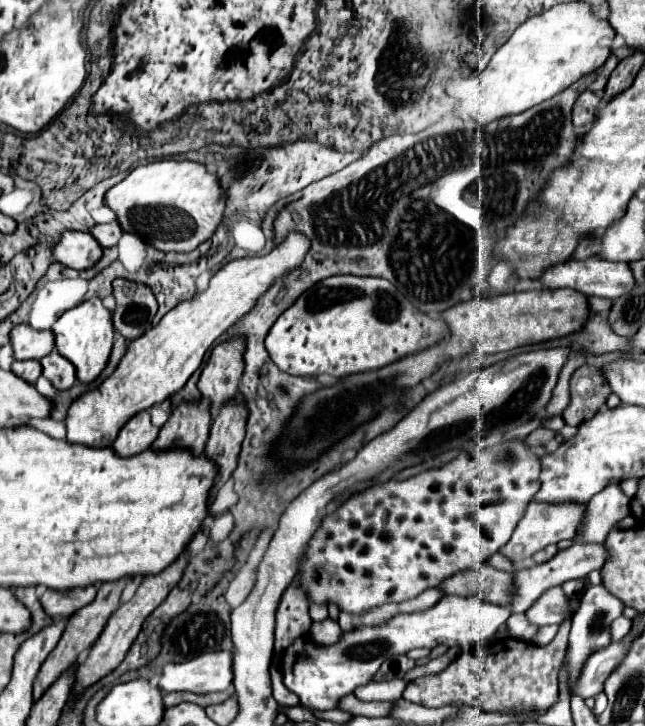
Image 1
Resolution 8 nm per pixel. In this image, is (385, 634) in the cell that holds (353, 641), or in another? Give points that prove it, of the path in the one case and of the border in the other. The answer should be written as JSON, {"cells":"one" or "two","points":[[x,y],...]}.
{"cells":"one","points":[[369,636]]}

